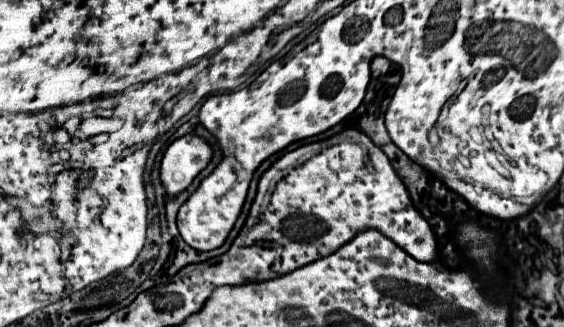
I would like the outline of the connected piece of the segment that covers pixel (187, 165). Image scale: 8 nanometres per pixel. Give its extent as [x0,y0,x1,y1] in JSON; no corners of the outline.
[161,134,213,196]

